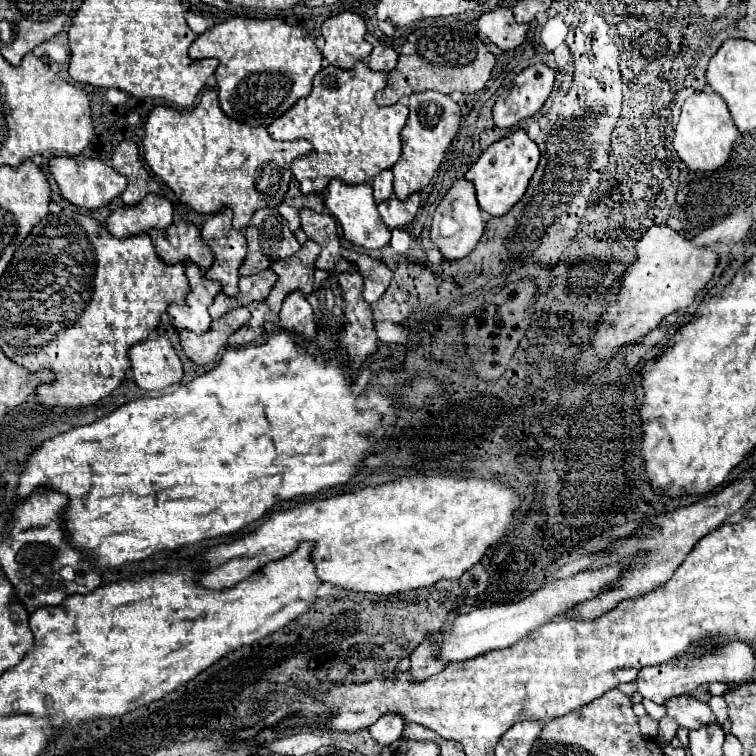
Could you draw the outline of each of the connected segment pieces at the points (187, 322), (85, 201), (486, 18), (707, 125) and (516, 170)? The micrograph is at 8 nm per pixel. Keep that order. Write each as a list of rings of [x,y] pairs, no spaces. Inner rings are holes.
[[[184,262],[186,278],[190,284],[190,292],[186,296],[186,304],[178,306],[172,304],[166,312],[170,316],[172,326],[180,330],[192,330],[196,334],[204,334],[210,328],[210,314],[208,306],[212,304],[214,296],[220,292],[220,282],[212,282],[204,276],[204,272],[190,262]]]
[[[60,156],[60,158],[52,158],[48,168],[58,184],[60,196],[68,200],[70,204],[84,208],[84,210],[98,210],[100,206],[106,206],[110,200],[118,198],[126,188],[126,178],[118,174],[116,170],[112,170],[110,166],[106,166],[102,160]]]
[[[496,8],[480,16],[478,30],[502,50],[514,50],[526,40],[528,24],[518,24],[508,8]]]
[[[698,92],[690,96],[682,106],[680,120],[676,124],[674,138],[672,138],[672,146],[678,158],[690,170],[712,172],[726,164],[736,136],[738,136],[738,130],[730,118],[730,110],[726,108],[726,102],[716,92]]]
[[[516,130],[510,136],[486,148],[480,154],[480,158],[474,162],[474,166],[466,172],[466,180],[472,182],[476,188],[480,208],[490,216],[504,216],[524,196],[528,182],[536,172],[538,158],[540,158],[540,150],[524,130]]]

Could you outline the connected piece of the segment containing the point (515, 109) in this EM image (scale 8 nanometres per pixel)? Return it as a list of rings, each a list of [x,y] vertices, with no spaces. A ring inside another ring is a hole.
[[[534,64],[514,78],[514,88],[508,96],[500,96],[492,116],[498,128],[512,128],[518,122],[534,116],[550,96],[554,72],[546,64]]]

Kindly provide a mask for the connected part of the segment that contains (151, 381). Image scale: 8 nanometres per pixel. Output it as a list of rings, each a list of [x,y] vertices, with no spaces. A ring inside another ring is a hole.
[[[156,336],[130,348],[134,382],[142,390],[160,392],[172,384],[178,384],[184,376],[182,362],[168,338]]]

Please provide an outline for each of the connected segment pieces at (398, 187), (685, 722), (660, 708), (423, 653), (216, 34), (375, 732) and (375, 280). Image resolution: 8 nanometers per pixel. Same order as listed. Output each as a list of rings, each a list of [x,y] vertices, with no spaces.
[[[418,92],[412,94],[408,100],[408,120],[400,132],[402,138],[402,156],[398,160],[398,164],[392,168],[394,172],[394,194],[398,200],[408,198],[410,194],[422,190],[434,176],[434,172],[438,170],[446,150],[450,148],[458,126],[460,126],[460,106],[442,92]]]
[[[676,696],[676,698],[670,698],[666,704],[668,708],[668,716],[676,718],[680,726],[688,728],[688,730],[694,730],[694,728],[700,728],[704,724],[718,724],[714,712],[710,710],[708,704],[692,698],[692,696]]]
[[[643,699],[642,704],[645,707],[646,713],[654,718],[654,720],[660,721],[666,716],[666,708],[663,705],[658,705],[648,699]]]
[[[432,636],[424,638],[424,642],[410,654],[410,674],[416,680],[424,680],[432,674],[438,674],[444,664],[440,664],[440,660],[436,660],[436,640],[432,640]]]
[[[232,18],[200,34],[188,52],[190,58],[216,58],[220,64],[216,68],[218,98],[220,108],[228,118],[244,122],[248,126],[270,126],[278,116],[282,116],[292,104],[308,96],[312,90],[312,78],[322,68],[322,54],[314,40],[300,26],[290,26],[278,20],[254,20],[254,18]]]
[[[388,714],[388,716],[382,716],[382,720],[372,724],[368,730],[370,730],[370,736],[380,746],[388,746],[402,736],[402,728],[404,728],[404,720],[400,720],[396,714]]]
[[[366,254],[358,256],[356,266],[364,278],[364,300],[368,304],[378,302],[380,296],[386,292],[390,280],[392,280],[392,270],[384,262],[374,260]]]

